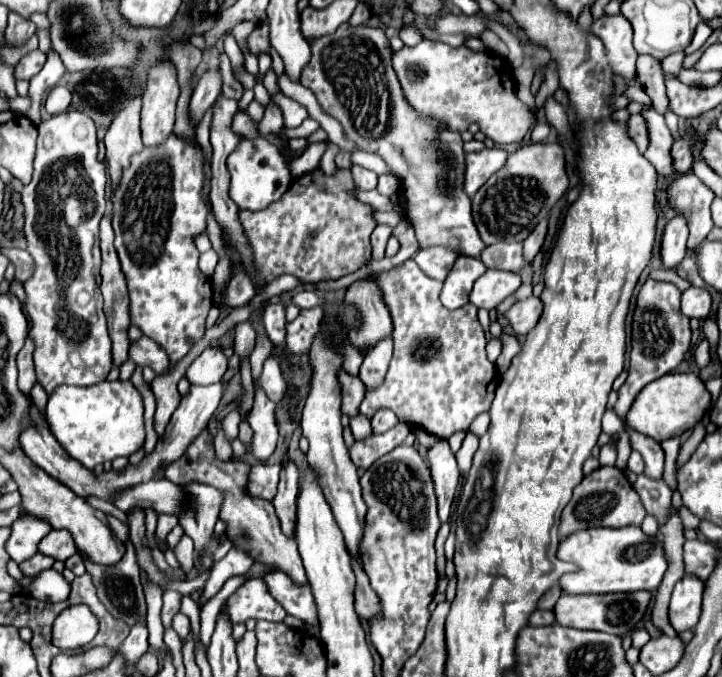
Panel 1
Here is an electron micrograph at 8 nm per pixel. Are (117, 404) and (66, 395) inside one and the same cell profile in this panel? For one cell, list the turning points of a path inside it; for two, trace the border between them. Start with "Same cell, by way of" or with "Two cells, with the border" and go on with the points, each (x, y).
Same cell, by way of (88, 420)

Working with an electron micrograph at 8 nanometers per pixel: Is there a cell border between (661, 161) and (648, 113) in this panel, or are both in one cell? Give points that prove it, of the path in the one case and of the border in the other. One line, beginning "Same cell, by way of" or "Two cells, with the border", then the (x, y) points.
Same cell, by way of (657, 137)

